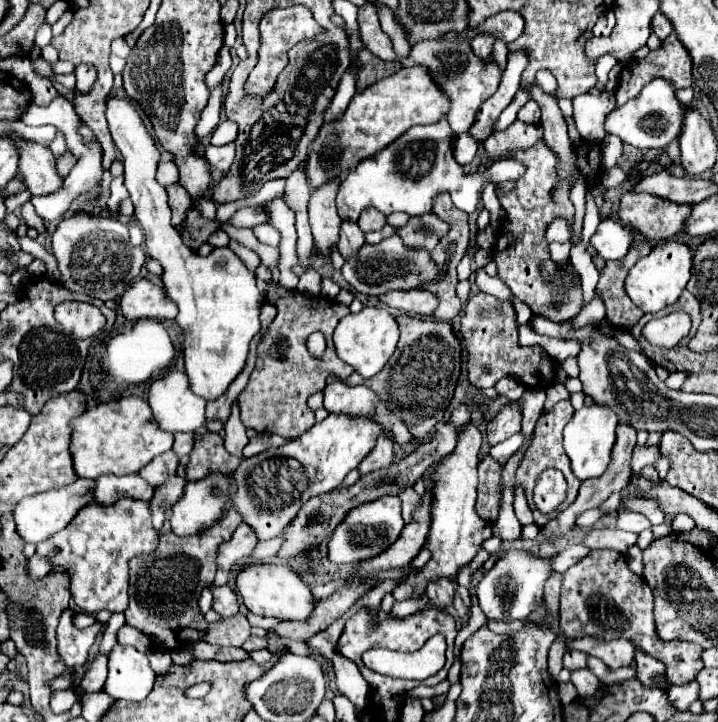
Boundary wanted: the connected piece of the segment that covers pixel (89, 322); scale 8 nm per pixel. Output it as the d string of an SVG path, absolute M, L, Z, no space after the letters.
M62 302L56 306L56 320L66 333L79 340L93 336L106 324L104 314L86 302Z

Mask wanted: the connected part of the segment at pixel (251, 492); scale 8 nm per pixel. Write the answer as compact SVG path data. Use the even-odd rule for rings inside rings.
M330 414L324 422L314 424L302 436L286 442L284 446L244 458L230 474L236 482L234 508L242 514L242 522L254 530L258 540L276 538L286 530L290 518L294 518L302 504L306 504L312 496L338 488L346 474L354 470L374 448L380 434L384 434L382 426L370 418Z

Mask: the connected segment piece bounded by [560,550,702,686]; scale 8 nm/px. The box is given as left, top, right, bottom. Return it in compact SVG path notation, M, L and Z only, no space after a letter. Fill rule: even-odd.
M594 550L562 574L560 624L564 636L592 636L598 640L625 638L638 650L648 652L666 664L670 684L688 684L696 678L698 670L702 670L702 648L682 640L668 642L666 646L662 646L660 640L656 642L655 634L651 635L656 633L653 606L652 589L628 568L628 560L620 552Z

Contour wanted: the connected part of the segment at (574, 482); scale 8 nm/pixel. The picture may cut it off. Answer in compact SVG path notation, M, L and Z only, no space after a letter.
M566 398L566 400L560 400L552 410L548 410L546 414L540 416L540 420L536 422L536 436L534 436L534 440L532 440L532 446L528 448L528 452L526 452L526 456L524 456L524 460L522 460L522 464L520 464L520 468L518 468L518 472L516 472L516 484L520 482L520 484L524 486L526 496L528 496L528 504L530 504L530 508L532 508L532 512L534 512L534 518L536 518L536 524L538 524L538 526L544 526L544 524L552 518L552 512L550 512L550 514L538 512L538 508L534 506L534 500L532 500L532 490L534 490L536 480L538 480L538 474L540 474L542 470L546 470L546 468L558 468L558 470L562 470L562 474L564 474L564 478L566 478L566 482L568 482L566 506L570 506L570 502L574 502L576 496L578 496L580 480L574 478L574 474L572 474L572 470L570 470L570 460L568 460L568 456L566 456L566 452L564 452L564 448L562 448L562 430L564 430L564 426L568 424L568 420L572 418L572 414L574 414L574 408L572 408L570 400Z

